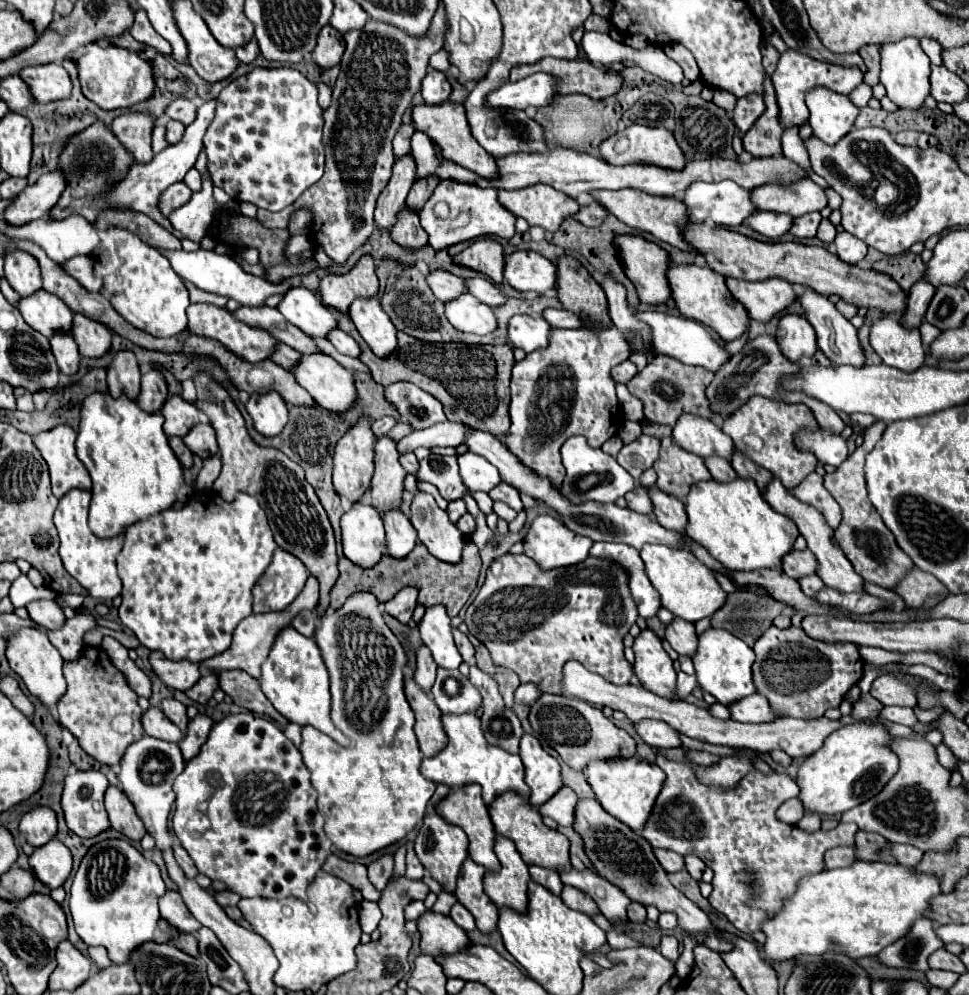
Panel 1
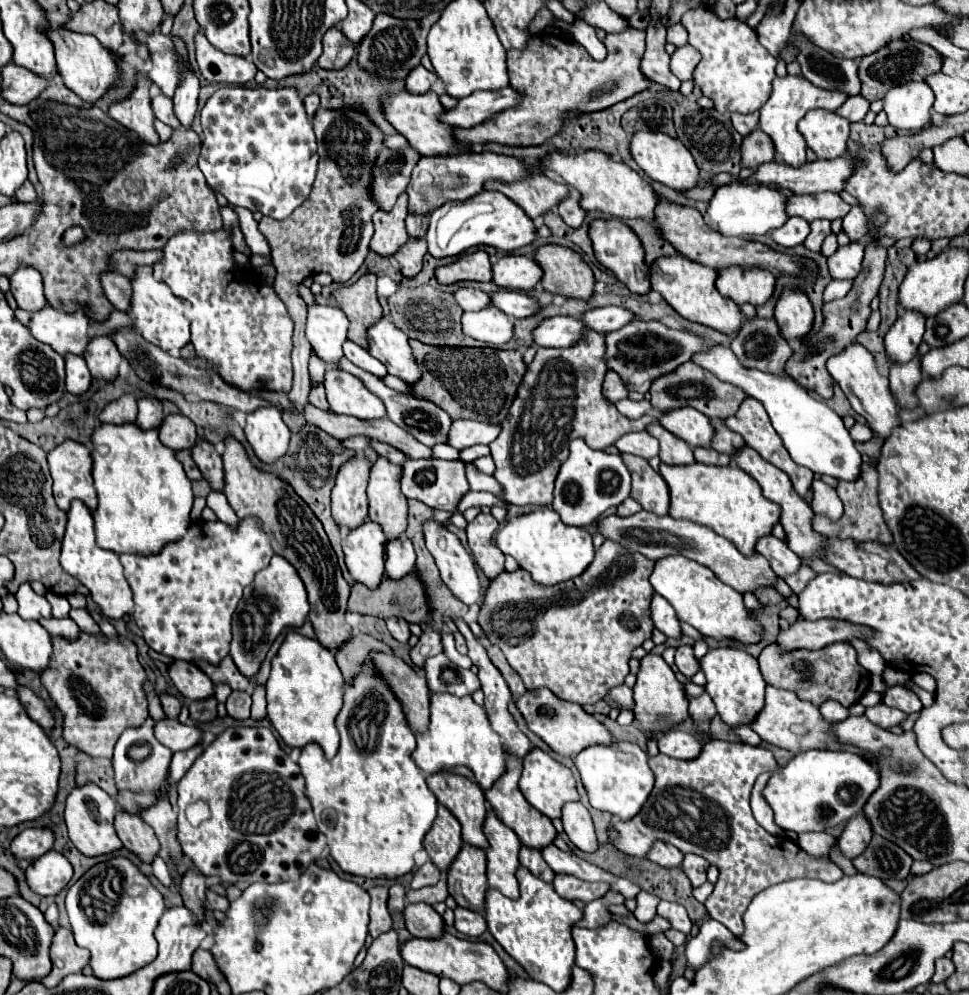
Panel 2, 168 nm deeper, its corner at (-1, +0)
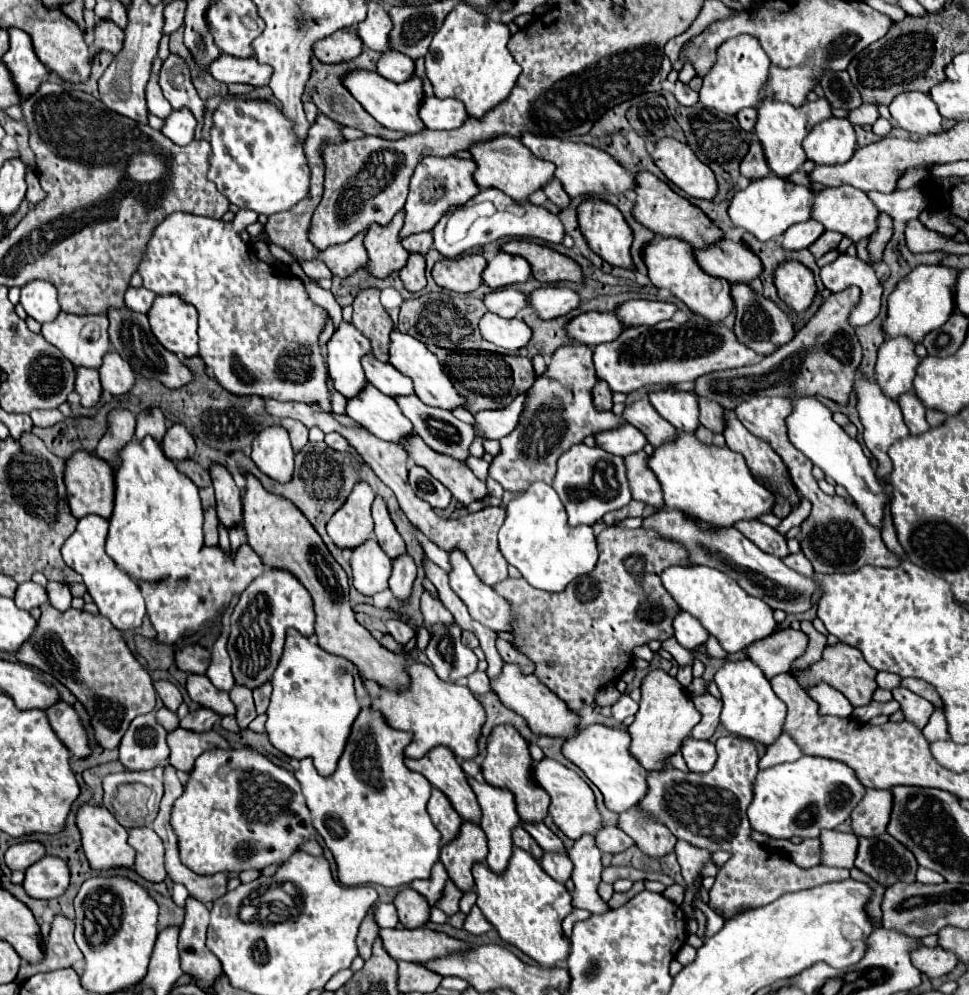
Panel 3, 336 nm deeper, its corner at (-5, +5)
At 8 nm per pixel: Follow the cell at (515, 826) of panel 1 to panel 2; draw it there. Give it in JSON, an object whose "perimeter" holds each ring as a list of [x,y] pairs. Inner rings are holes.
{"perimeter":[[[512,754],[508,758],[510,760],[508,760],[506,774],[502,778],[498,778],[498,782],[486,792],[486,800],[492,808],[492,812],[500,818],[500,822],[504,822],[508,828],[512,828],[518,834],[518,838],[524,846],[530,846],[534,850],[542,850],[544,846],[550,846],[554,842],[558,832],[554,830],[552,822],[544,814],[540,814],[534,806],[530,806],[526,802],[526,798],[522,796],[522,792],[518,788],[518,780],[520,780],[520,774],[522,774],[522,760],[512,756]]]}

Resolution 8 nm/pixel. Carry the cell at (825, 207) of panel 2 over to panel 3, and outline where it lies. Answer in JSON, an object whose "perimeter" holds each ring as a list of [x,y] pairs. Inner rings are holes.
{"perimeter":[[[828,187],[828,189],[820,191],[818,195],[814,195],[812,219],[820,221],[830,231],[838,231],[838,233],[850,237],[852,243],[858,243],[864,239],[868,241],[876,233],[878,215],[880,215],[880,211],[870,201],[870,197],[864,191],[854,189],[854,187]]]}

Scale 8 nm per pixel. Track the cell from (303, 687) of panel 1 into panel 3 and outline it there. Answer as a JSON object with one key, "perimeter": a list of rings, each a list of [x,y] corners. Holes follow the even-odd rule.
{"perimeter":[[[288,629],[286,645],[278,669],[272,677],[272,701],[266,711],[266,733],[270,743],[292,759],[310,757],[322,777],[334,773],[336,763],[350,737],[362,703],[354,693],[354,665],[324,651],[314,639]]]}

